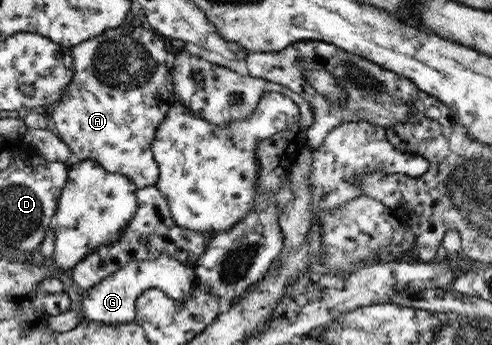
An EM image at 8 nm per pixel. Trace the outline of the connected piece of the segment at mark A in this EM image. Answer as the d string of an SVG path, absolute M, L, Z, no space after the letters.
M128 25L109 29L71 47L75 75L67 89L64 89L58 106L52 111L50 121L54 121L58 135L68 145L75 160L96 160L108 173L131 178L139 189L156 185L160 171L155 154L152 153L152 143L156 139L156 129L160 127L172 104L167 85L172 46L170 41L154 31Z

